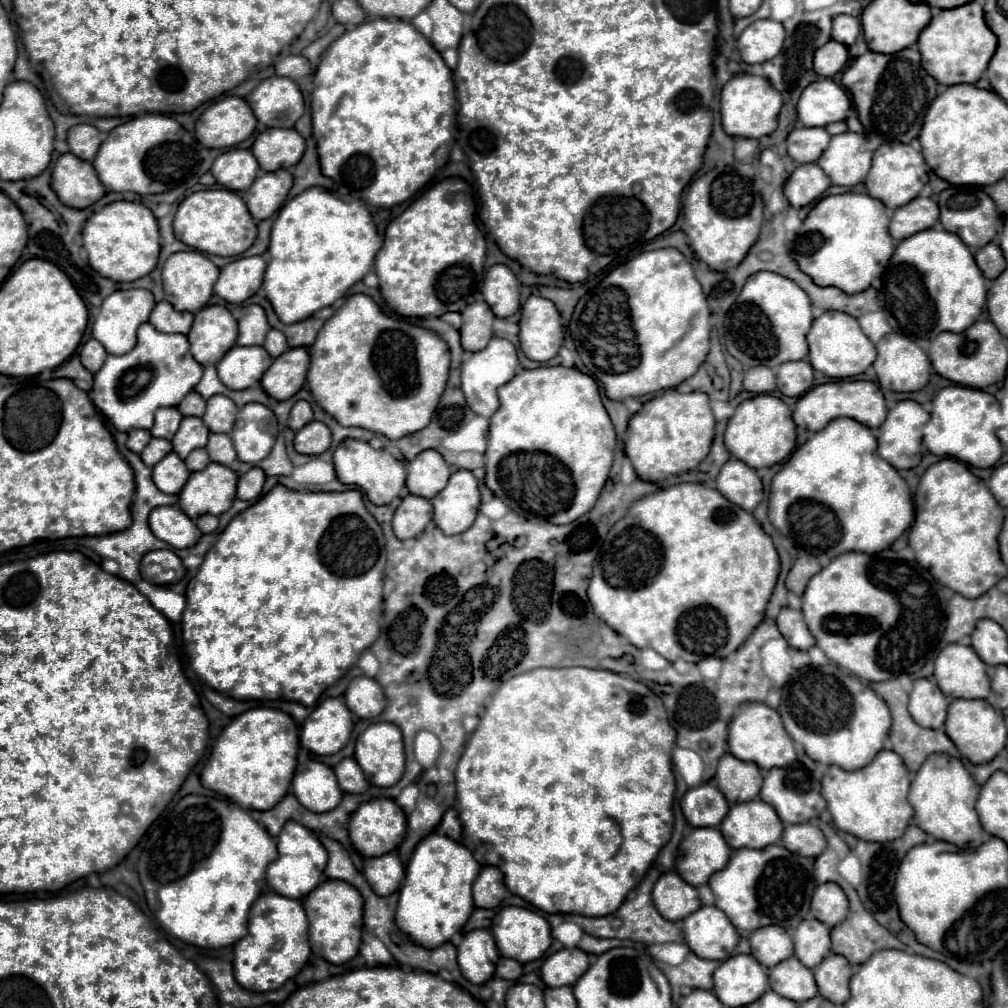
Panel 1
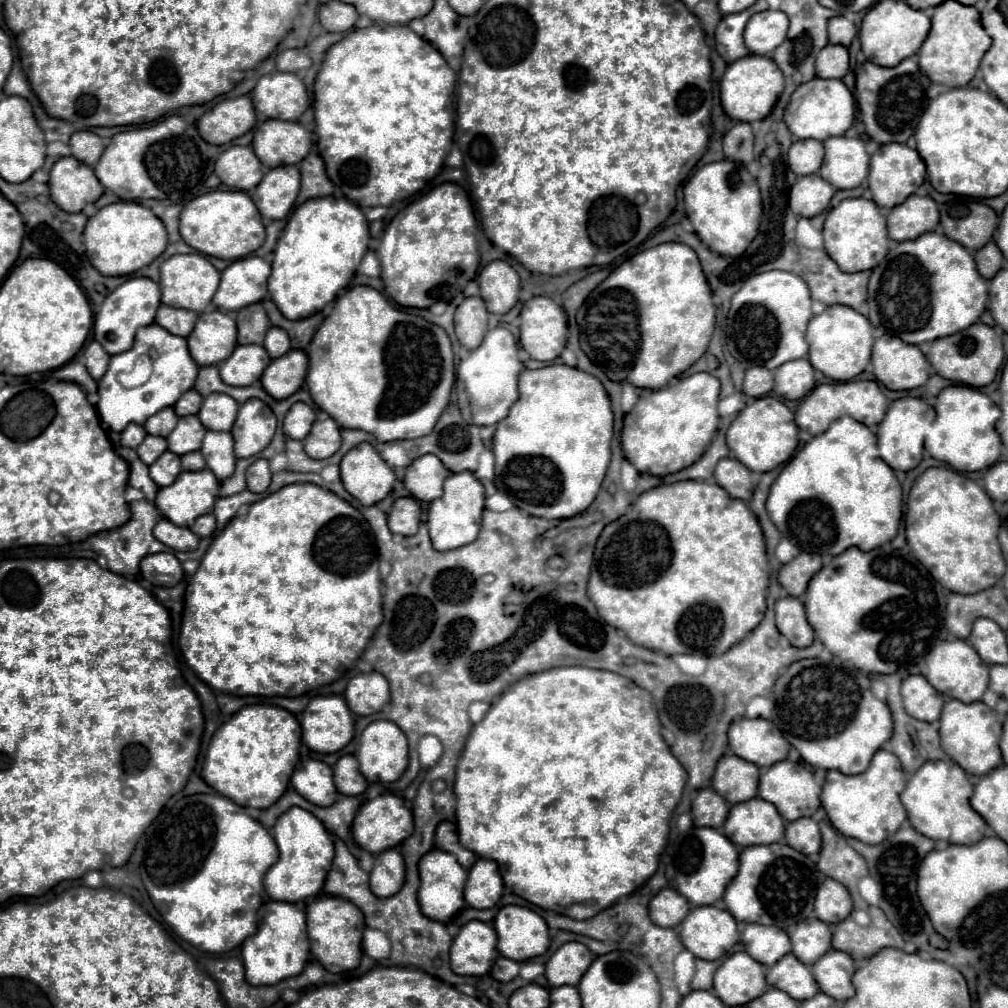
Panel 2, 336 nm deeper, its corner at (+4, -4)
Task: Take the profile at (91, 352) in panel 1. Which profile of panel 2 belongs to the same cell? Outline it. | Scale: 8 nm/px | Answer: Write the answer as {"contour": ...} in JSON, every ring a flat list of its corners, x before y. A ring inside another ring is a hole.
{"contour":[[91,341,85,347,83,355,85,355,85,367,87,367,87,371,91,373,93,379,99,381,105,375,105,371,107,371,107,365,109,365,109,359,111,359,109,353,97,341]]}

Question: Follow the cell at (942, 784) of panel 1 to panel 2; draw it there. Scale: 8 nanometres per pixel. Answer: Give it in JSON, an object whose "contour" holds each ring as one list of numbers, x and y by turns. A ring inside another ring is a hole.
{"contour":[[951,759,947,761,927,761,923,763,913,777,909,779,905,791,901,793,901,803,907,809,911,825,925,837,933,841,949,841,949,843,977,843,985,837,987,823,985,819,971,807,969,797,973,793,973,785,967,779,965,771,957,767]]}

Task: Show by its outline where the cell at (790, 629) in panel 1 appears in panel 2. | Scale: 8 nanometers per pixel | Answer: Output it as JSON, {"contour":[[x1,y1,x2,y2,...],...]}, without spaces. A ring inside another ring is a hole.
{"contour":[[783,597,775,603,777,629,795,647,809,647,815,639,813,627,807,623,805,607,797,597]]}

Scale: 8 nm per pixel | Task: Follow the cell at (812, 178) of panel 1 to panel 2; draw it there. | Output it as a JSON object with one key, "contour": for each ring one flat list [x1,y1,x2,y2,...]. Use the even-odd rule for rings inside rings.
{"contour":[[819,175,799,177,797,183,791,187,789,207,799,217,815,217,829,207,833,193,835,187]]}

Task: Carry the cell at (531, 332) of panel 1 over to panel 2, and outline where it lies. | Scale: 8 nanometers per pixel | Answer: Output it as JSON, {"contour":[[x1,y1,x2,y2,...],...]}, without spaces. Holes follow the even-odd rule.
{"contour":[[531,297,521,309,519,344,537,361,553,361,567,344,568,316,549,297]]}

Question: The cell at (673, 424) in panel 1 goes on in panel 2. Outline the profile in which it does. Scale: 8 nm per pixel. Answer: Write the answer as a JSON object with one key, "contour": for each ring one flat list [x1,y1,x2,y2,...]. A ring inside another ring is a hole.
{"contour":[[693,373,677,379,665,389,655,389,651,395,641,397,635,409,625,415,621,443,625,457,635,465,637,471,649,475,677,473,695,463,719,425,719,379,709,373]]}

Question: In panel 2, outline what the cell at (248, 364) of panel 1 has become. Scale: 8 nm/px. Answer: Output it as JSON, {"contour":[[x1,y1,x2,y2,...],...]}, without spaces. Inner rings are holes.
{"contour":[[237,345,231,357,219,365,219,373,227,385,247,387,259,381,269,363,271,357,263,345]]}

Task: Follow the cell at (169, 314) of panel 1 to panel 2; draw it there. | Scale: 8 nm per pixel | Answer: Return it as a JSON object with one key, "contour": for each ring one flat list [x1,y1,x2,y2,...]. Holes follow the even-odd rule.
{"contour":[[161,305,155,317,155,323,161,325,163,329,167,329,173,335,179,337,187,337,197,321,197,313,195,311,185,311,185,309,175,309,169,305]]}

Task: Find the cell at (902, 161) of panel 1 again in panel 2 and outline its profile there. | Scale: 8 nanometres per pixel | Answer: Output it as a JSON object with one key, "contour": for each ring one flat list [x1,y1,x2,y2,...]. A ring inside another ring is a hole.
{"contour":[[887,143,881,145,877,153,871,155,871,169,869,169,869,189,873,193,873,201,879,207,895,207,903,203,909,195,917,191,917,187,925,181,925,163,921,161,916,148,912,149,901,143]]}

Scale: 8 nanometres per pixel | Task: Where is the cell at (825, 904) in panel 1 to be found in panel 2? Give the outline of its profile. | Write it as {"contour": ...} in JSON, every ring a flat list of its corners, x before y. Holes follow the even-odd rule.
{"contour":[[825,879,817,891,815,913,825,923,839,923,853,911,851,895,845,885,835,879]]}

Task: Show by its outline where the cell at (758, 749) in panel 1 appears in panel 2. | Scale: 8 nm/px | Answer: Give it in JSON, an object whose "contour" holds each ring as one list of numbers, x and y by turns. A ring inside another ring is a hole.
{"contour":[[737,719,729,727,729,749,759,767,787,759,789,743,767,719]]}

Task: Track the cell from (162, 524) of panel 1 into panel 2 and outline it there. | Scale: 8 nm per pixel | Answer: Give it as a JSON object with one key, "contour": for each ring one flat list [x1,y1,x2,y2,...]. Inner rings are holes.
{"contour":[[161,519,153,529,157,539,175,551,195,551,199,545,199,537,191,533,187,527,177,527,169,519]]}

